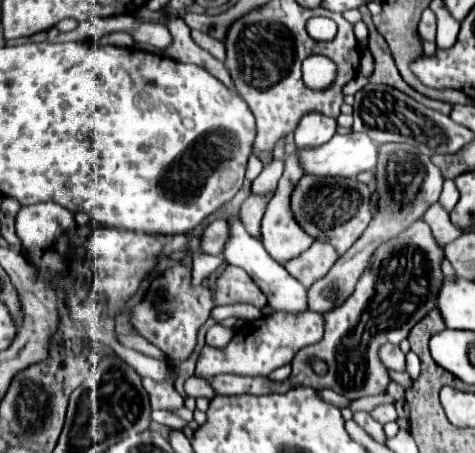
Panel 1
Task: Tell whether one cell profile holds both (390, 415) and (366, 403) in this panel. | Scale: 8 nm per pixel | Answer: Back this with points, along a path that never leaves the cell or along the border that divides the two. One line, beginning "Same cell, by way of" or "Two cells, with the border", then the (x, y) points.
Two cells, with the border (370, 413), (373, 409), (375, 409), (375, 407), (394, 403)

